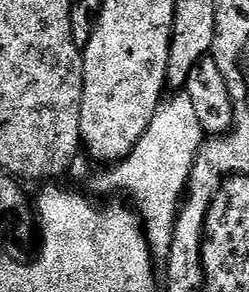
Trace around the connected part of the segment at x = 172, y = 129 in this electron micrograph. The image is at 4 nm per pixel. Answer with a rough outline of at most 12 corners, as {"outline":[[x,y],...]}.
{"outline":[[187,94],[161,103],[138,146],[96,192],[125,192],[153,261],[206,139]]}

